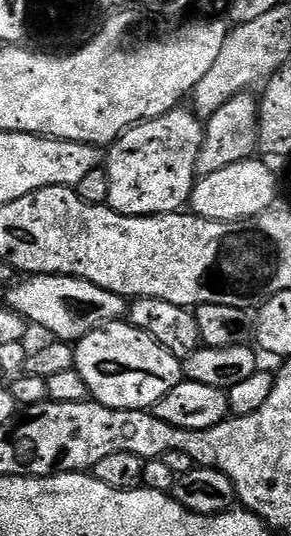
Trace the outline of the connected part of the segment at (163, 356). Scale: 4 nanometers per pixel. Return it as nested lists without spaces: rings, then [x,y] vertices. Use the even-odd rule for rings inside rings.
[[[127,321],[106,323],[104,327],[97,327],[87,333],[87,337],[80,339],[75,344],[75,370],[96,402],[120,411],[149,411],[156,408],[160,399],[167,397],[175,385],[183,382],[182,360],[176,359],[167,348],[159,345],[159,341],[132,327]]]

